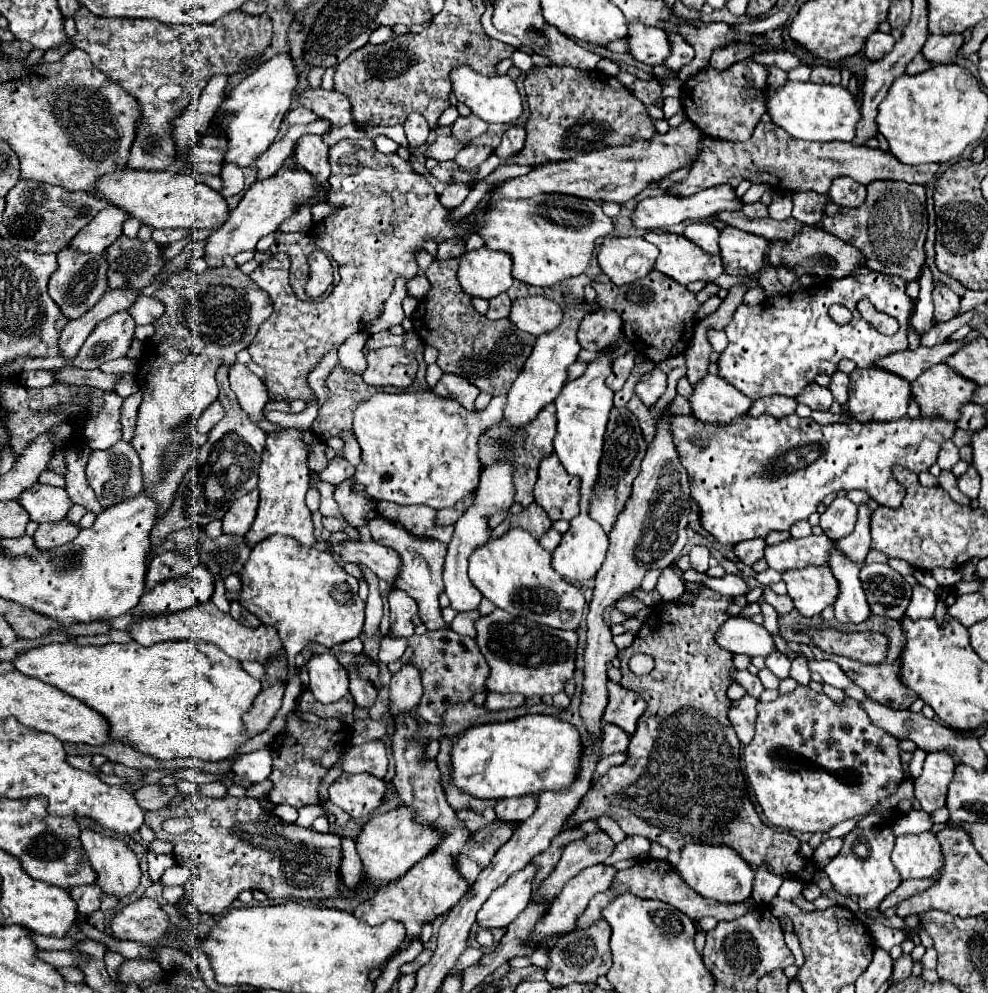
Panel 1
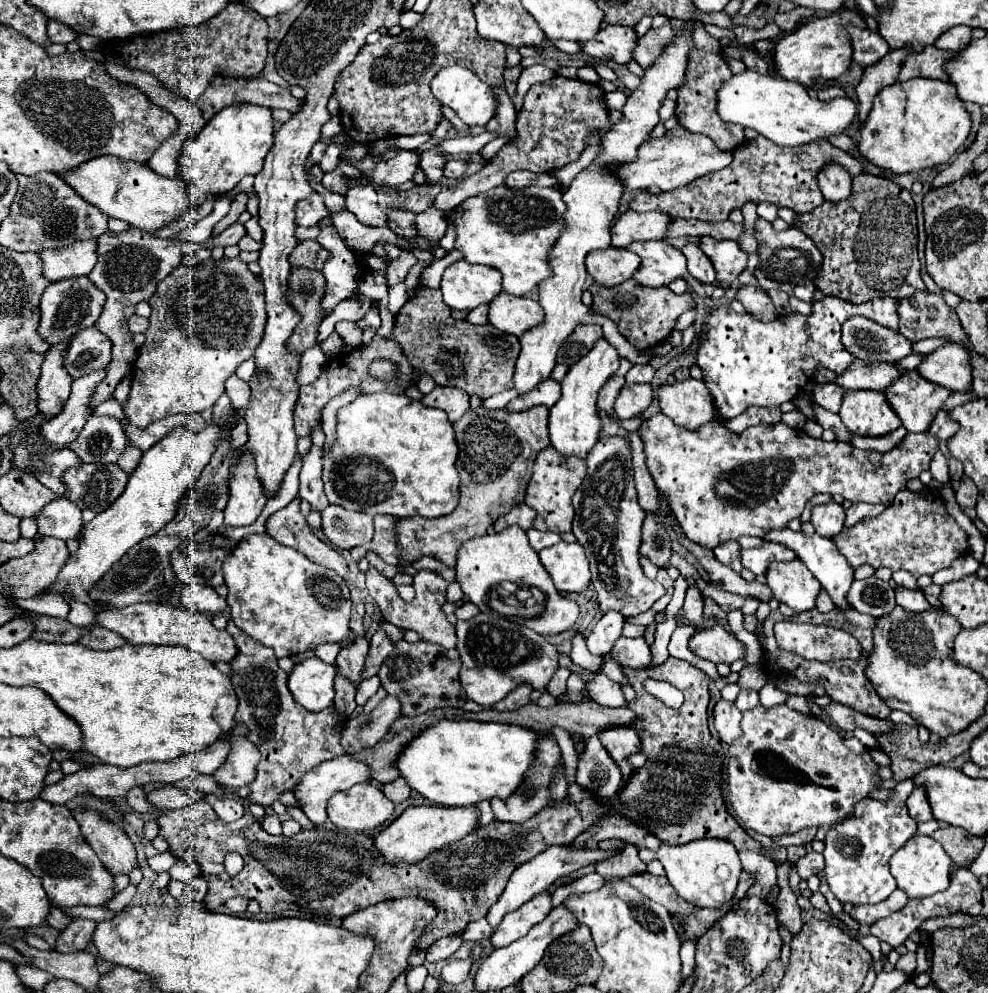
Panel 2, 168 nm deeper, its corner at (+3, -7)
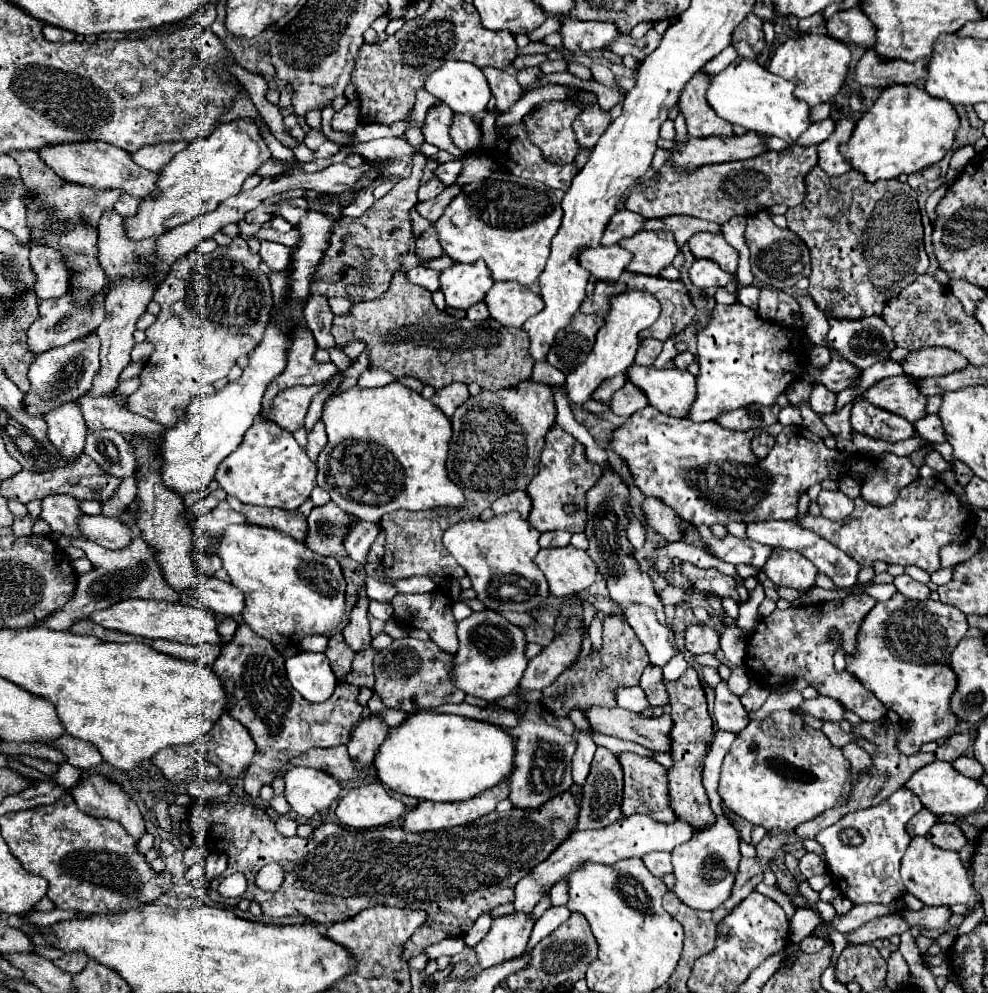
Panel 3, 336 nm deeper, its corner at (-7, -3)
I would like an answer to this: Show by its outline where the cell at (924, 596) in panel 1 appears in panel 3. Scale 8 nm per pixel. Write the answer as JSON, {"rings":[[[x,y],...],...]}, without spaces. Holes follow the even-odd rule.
{"rings":[[[908,574],[896,576],[896,578],[894,578],[894,586],[898,588],[898,592],[902,592],[904,596],[908,596],[908,598],[912,598],[912,600],[926,600],[926,598],[930,596],[928,586],[912,580]]]}

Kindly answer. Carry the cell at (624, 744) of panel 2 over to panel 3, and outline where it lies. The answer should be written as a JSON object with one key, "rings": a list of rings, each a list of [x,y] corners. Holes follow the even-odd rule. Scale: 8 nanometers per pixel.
{"rings":[[[624,752],[618,756],[620,766],[624,770],[624,802],[622,802],[622,814],[632,816],[632,814],[648,814],[654,820],[660,822],[674,822],[676,814],[670,806],[670,796],[668,796],[668,776],[666,768],[654,760],[640,758],[638,754]]]}

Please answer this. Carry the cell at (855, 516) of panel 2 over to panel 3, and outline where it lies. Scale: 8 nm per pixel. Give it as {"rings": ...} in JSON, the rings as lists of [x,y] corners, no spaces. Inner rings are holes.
{"rings":[[[882,454],[876,470],[862,484],[862,498],[870,504],[884,506],[896,500],[904,484],[914,482],[920,476],[920,468],[910,458],[898,458],[894,454]]]}

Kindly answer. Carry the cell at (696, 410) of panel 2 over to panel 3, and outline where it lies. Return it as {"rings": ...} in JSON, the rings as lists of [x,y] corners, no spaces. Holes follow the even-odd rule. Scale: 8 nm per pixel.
{"rings":[[[634,362],[632,368],[626,370],[626,378],[646,394],[650,406],[666,416],[684,418],[688,404],[692,404],[692,396],[696,396],[694,376],[688,370],[658,370],[654,366],[648,368]]]}

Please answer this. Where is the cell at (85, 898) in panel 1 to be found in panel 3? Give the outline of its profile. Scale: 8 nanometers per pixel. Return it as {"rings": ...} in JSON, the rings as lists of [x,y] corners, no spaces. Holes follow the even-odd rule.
{"rings":[[[72,952],[72,954],[64,954],[60,960],[54,960],[54,964],[60,968],[60,970],[64,970],[64,972],[68,972],[68,974],[78,974],[78,972],[82,972],[84,970],[84,966],[86,966],[86,962],[88,962],[88,956],[84,956],[84,952]]]}

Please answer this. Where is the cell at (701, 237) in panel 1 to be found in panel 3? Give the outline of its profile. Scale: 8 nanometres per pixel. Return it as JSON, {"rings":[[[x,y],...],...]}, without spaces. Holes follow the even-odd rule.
{"rings":[[[694,260],[694,264],[688,270],[688,276],[696,288],[726,286],[732,280],[732,274],[720,270],[720,266],[712,264],[712,260]]]}

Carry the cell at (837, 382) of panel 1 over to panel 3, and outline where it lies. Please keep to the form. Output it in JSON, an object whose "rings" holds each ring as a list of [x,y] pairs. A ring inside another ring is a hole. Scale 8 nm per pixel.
{"rings":[[[816,384],[812,394],[810,394],[810,406],[812,410],[822,416],[822,414],[830,414],[834,410],[834,404],[836,404],[836,394],[828,392],[828,388]]]}

